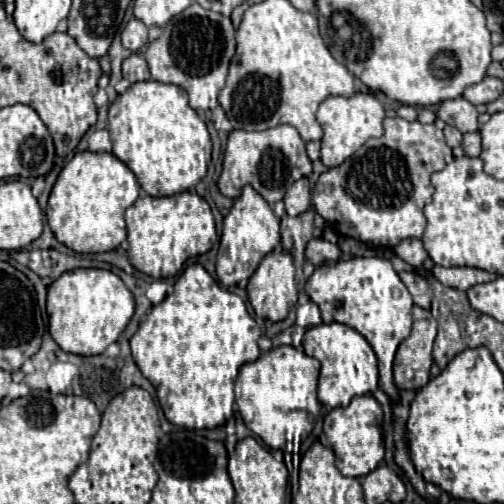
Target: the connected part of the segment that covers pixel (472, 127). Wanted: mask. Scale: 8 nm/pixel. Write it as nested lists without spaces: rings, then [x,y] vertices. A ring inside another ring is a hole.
[[[457,97],[457,99],[441,103],[441,107],[437,111],[437,117],[443,119],[447,125],[457,127],[461,133],[475,133],[475,131],[479,131],[479,123],[477,123],[479,113],[463,97]]]

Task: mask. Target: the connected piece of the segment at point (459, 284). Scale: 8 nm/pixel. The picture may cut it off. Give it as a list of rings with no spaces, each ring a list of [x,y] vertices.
[[[435,265],[431,273],[445,287],[453,287],[453,289],[459,289],[459,291],[467,291],[473,285],[489,283],[489,281],[495,281],[499,277],[495,273],[489,273],[489,271],[483,271],[483,269],[473,269],[473,267],[449,267],[447,269],[447,267]]]

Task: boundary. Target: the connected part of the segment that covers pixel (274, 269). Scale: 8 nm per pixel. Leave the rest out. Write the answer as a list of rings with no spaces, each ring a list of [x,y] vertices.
[[[269,253],[257,271],[251,275],[249,285],[247,285],[247,295],[249,303],[255,311],[257,317],[269,319],[269,321],[283,321],[289,313],[289,309],[297,303],[297,287],[295,287],[295,267],[291,257],[283,253]]]

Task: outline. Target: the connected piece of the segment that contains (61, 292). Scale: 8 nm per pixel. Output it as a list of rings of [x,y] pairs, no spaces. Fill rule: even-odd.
[[[75,269],[63,273],[48,287],[49,333],[65,351],[83,357],[101,355],[129,325],[135,301],[125,283],[107,269]]]

